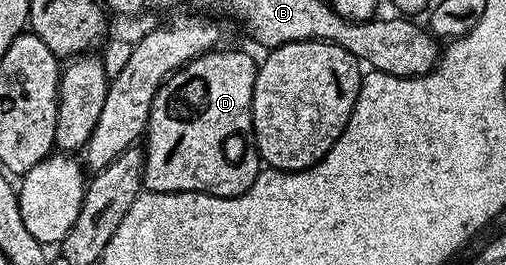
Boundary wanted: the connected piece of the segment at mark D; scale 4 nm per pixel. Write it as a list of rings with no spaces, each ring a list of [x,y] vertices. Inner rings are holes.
[[[234,49],[205,53],[167,77],[156,91],[148,127],[144,134],[145,188],[152,193],[207,193],[213,197],[239,197],[260,172],[258,148],[254,142],[254,84],[258,65],[246,53]]]

